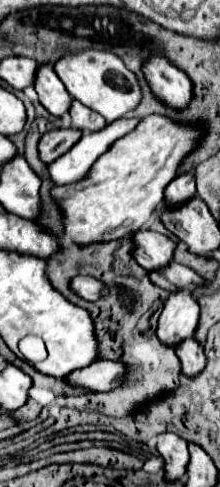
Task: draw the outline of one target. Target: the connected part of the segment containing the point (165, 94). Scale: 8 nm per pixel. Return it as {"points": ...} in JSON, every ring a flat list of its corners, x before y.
{"points":[[153,57,149,65,145,65,145,77,153,89,153,95,171,107,185,107,191,101,191,81,189,77,169,65,163,57]]}

